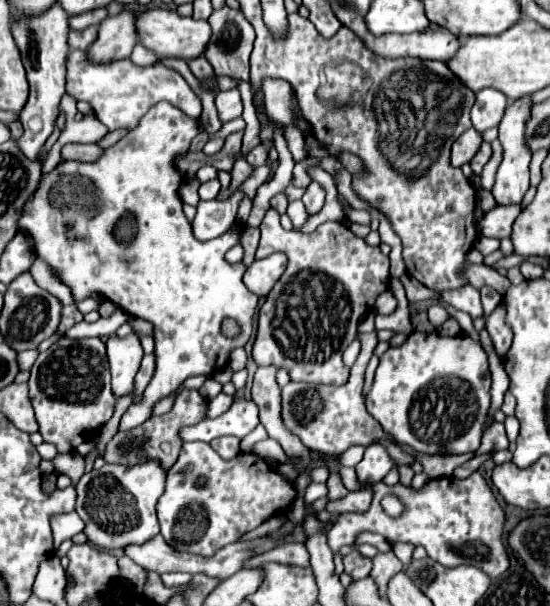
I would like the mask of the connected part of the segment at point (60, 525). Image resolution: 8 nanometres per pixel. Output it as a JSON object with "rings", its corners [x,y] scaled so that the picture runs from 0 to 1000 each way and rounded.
{"rings":[[[138,845],[98,851],[98,855],[95,855],[98,914],[102,914],[113,891],[120,891],[120,888],[131,888],[135,881],[142,881],[142,878],[149,878],[149,875],[153,875],[149,855],[145,855]]]}

